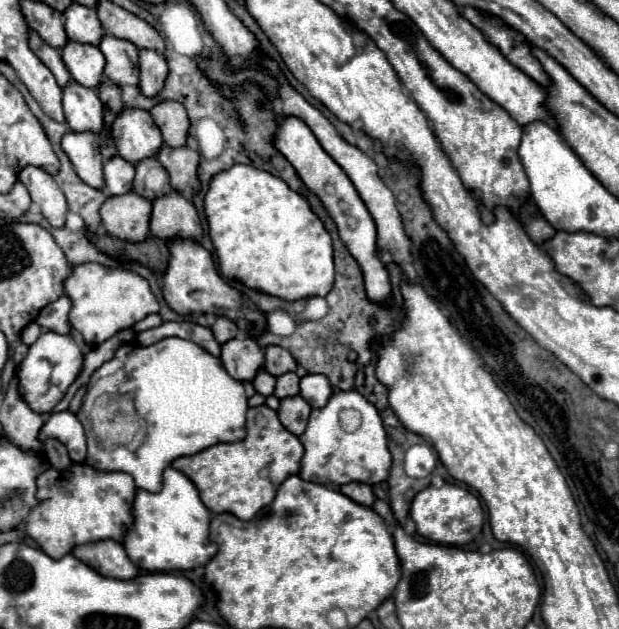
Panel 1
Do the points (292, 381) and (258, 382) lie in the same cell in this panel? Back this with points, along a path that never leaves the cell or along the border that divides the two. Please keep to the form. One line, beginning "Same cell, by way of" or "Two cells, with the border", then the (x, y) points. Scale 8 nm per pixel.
Two cells, with the border (273, 395), (276, 385), (276, 378)

